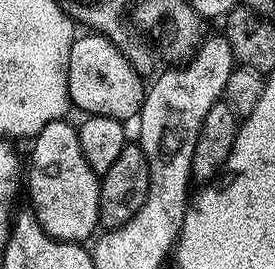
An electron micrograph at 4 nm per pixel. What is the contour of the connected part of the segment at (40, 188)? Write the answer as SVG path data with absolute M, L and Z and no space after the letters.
M68 120L51 122L34 135L33 142L36 143L32 146L32 159L26 162L26 190L28 186L31 213L35 214L43 230L60 242L83 243L84 238L91 239L97 233L100 220L100 178L92 171L90 164L86 164L86 156L82 156L77 127L71 126Z

